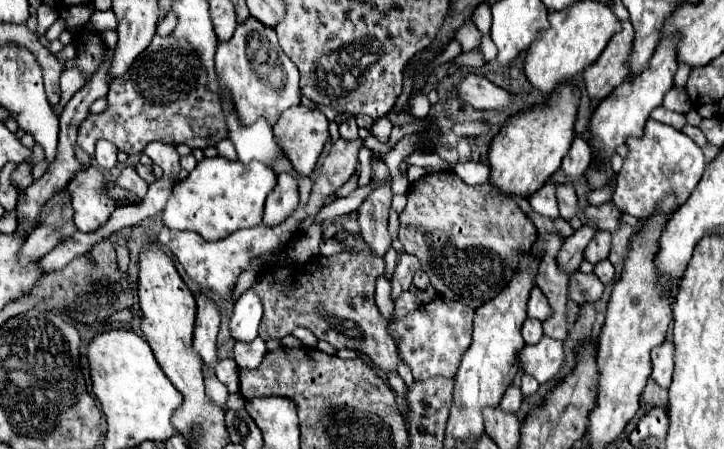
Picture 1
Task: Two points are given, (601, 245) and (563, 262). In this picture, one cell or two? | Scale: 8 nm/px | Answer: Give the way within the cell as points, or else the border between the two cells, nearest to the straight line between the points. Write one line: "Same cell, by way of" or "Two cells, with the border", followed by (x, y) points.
Two cells, with the border (583, 260), (583, 255), (586, 246), (588, 246), (590, 240), (593, 240), (594, 234), (596, 234), (597, 231)

